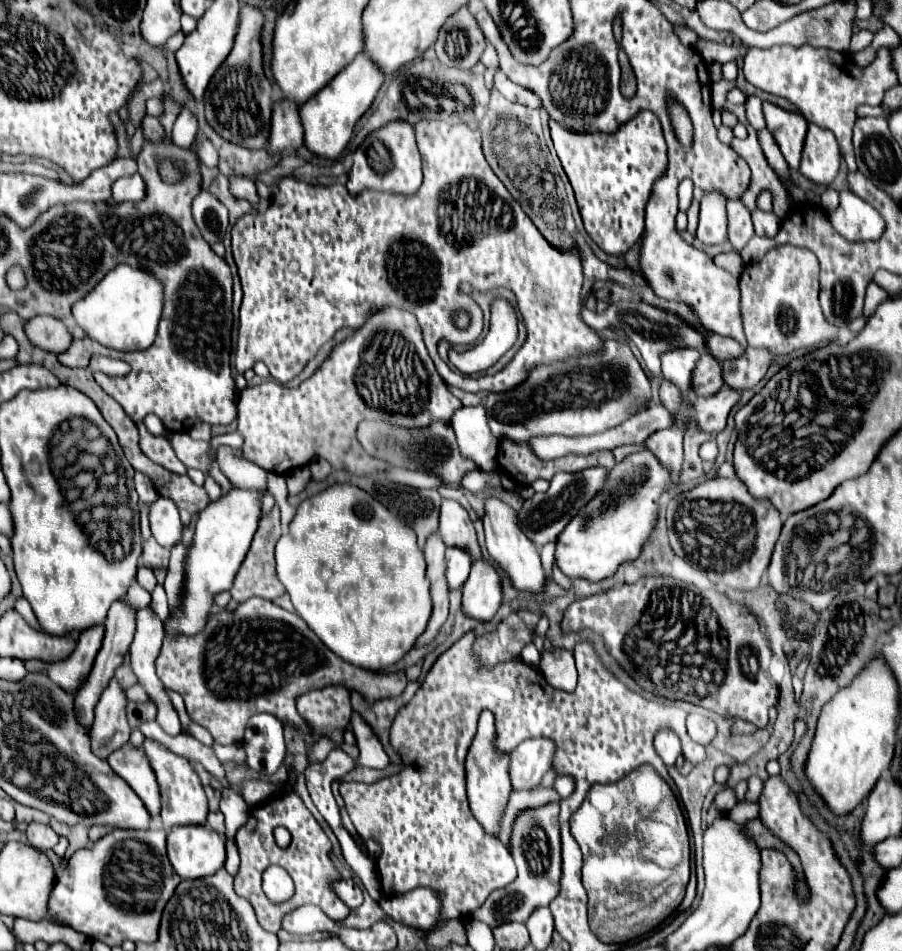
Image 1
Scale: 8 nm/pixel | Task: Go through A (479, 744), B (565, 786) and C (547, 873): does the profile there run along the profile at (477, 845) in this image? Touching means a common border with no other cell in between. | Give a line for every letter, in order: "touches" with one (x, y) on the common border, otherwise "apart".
A: touches (469, 803)
B: touches (573, 782)
C: touches (501, 887)

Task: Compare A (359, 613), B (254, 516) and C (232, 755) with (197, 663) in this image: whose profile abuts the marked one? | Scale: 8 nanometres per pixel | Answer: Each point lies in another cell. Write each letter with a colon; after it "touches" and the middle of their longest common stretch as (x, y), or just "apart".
A: touches (318, 637)
B: touches (191, 635)
C: touches (227, 744)

